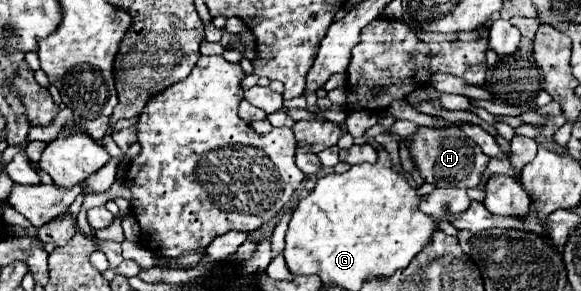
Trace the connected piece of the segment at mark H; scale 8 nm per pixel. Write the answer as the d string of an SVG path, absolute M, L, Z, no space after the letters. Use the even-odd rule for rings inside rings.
M420 126L412 136L408 136L410 140L410 154L414 164L420 170L420 176L436 186L444 186L448 188L450 184L454 184L456 188L472 188L480 184L480 176L486 170L488 164L488 156L484 156L484 152L480 148L476 148L476 144L472 144L472 140L468 136L464 136L464 132L456 126L442 126L442 128L424 128Z

